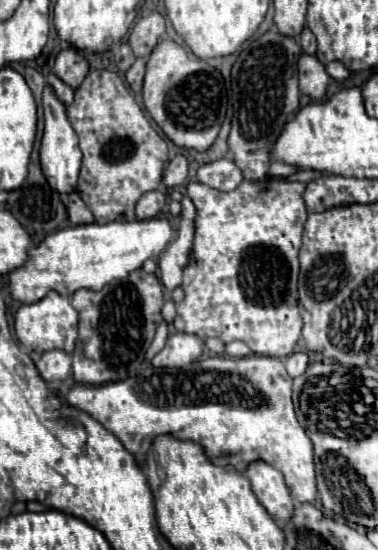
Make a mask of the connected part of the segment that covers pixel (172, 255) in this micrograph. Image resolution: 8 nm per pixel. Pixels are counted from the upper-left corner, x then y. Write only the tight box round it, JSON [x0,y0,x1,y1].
[158,196,196,292]

